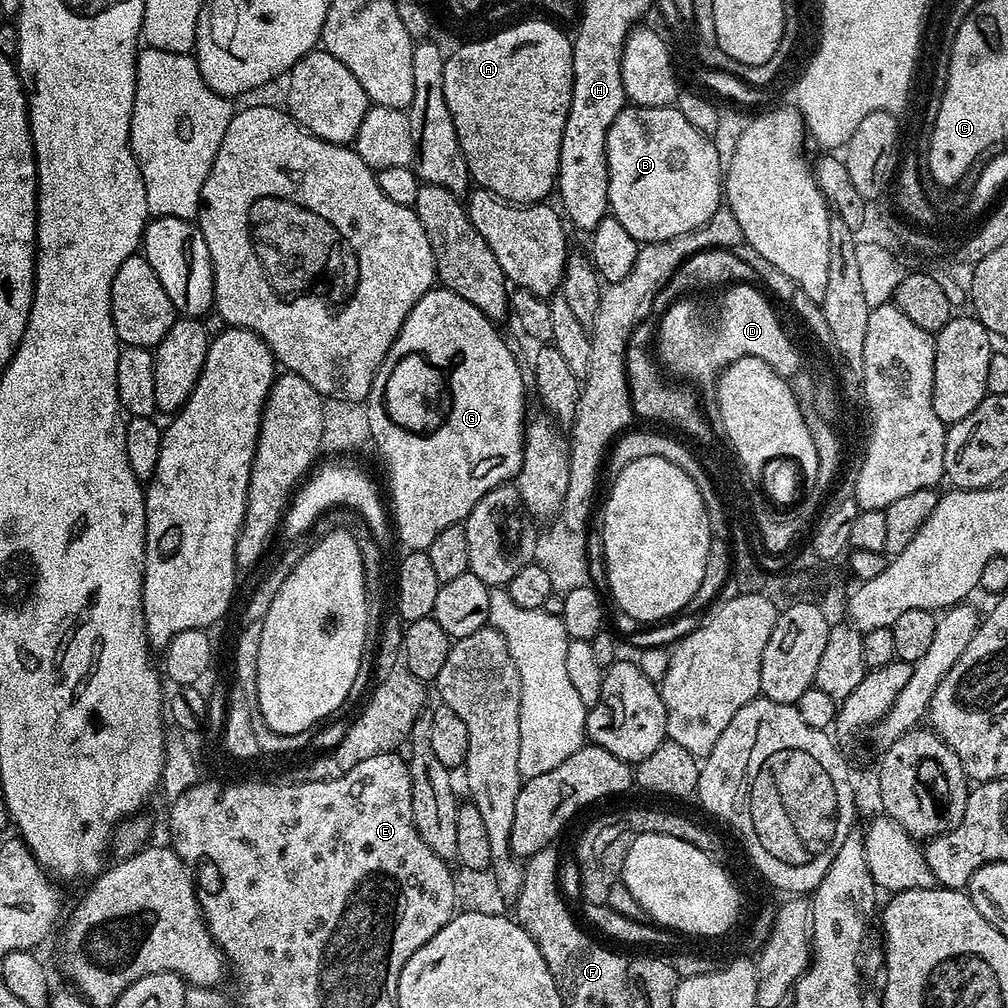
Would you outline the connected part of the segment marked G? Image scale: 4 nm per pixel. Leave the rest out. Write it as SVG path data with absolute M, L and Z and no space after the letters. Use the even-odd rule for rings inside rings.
M434 286L410 310L406 322L402 322L402 330L398 330L398 338L390 346L386 358L378 366L374 382L370 386L370 394L366 401L366 407L370 420L371 443L380 451L384 464L388 467L388 488L392 491L392 504L390 502L390 516L394 521L394 536L400 540L408 550L427 550L430 542L446 530L446 526L459 524L468 517L470 510L478 506L478 502L490 490L494 490L499 484L507 484L515 481L520 473L522 458L524 457L524 429L526 427L526 415L524 416L524 376L508 349L508 344L496 333L497 325L485 318L482 310L478 310L466 298L458 298L449 288Z

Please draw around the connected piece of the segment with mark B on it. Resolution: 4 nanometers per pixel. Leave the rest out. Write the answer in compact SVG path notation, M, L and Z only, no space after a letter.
M626 106L618 114L608 131L608 206L611 215L615 216L618 222L630 233L630 238L634 238L641 245L662 242L670 238L678 238L682 234L690 234L696 228L701 228L709 218L722 208L722 160L720 164L720 152L716 149L717 141L713 137L702 134L702 130L694 130L686 118L675 108L638 108Z

